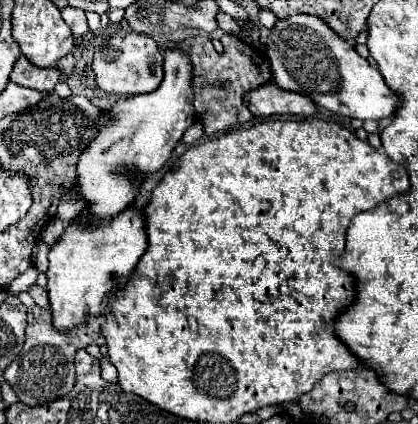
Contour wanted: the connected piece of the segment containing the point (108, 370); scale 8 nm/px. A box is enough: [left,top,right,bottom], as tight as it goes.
[100,355,117,383]

